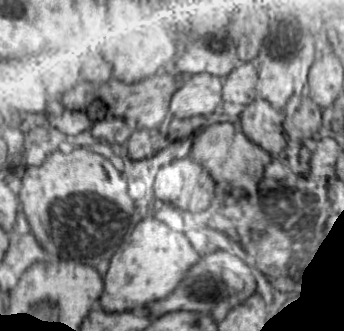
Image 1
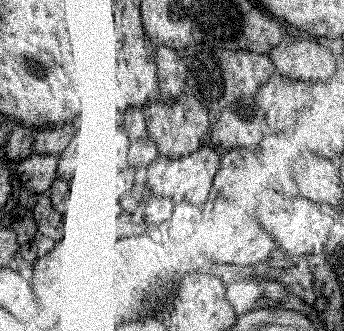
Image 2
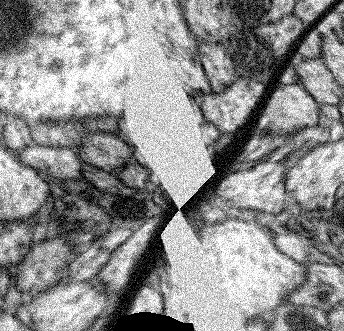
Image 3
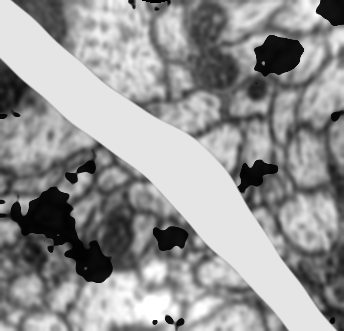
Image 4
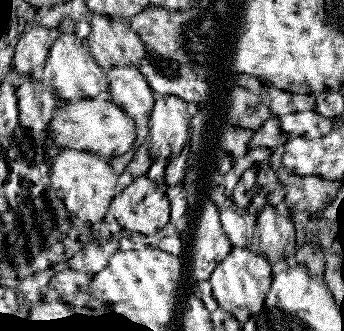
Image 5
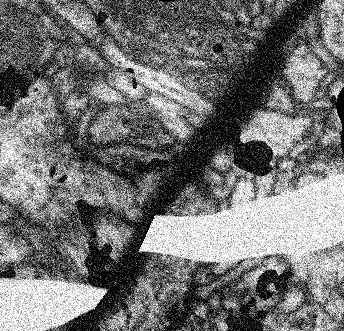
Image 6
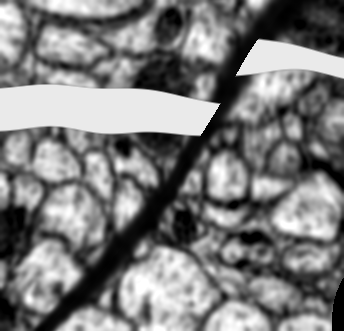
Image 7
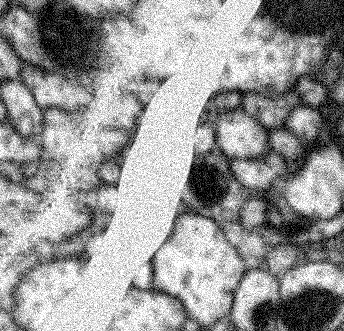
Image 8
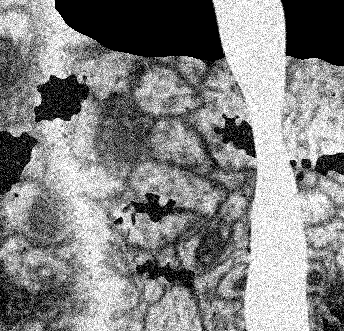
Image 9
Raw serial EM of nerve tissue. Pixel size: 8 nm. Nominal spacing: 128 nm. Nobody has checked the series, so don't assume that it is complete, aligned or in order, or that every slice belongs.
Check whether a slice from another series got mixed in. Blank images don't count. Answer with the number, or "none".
6

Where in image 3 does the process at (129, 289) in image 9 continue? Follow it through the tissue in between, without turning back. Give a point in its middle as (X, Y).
(253, 187)

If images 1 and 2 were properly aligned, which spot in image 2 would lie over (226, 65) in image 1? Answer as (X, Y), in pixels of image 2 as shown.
(256, 132)

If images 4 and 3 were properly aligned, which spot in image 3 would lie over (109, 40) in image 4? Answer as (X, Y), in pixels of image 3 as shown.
(107, 12)

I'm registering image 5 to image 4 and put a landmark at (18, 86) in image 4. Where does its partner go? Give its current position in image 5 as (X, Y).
(338, 15)

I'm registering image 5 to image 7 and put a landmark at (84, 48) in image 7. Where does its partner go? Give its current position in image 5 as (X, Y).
(127, 0)

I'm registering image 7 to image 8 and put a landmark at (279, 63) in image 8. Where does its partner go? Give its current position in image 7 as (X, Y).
(274, 89)

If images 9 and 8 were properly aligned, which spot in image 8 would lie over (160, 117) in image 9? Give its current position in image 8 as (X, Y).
(106, 22)

